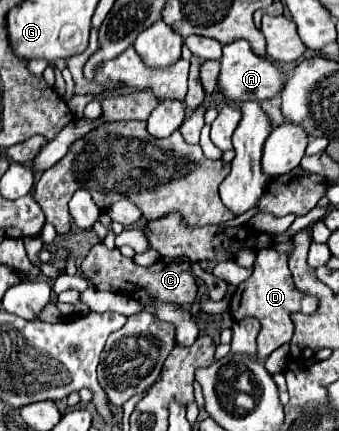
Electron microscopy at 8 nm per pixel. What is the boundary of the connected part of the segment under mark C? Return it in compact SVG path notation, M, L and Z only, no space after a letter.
M98 243L90 249L86 259L80 265L82 275L94 283L100 291L112 293L126 293L126 297L150 305L150 297L164 301L164 303L184 303L192 305L198 295L198 285L190 269L190 259L160 259L150 267L140 267L132 259L124 257L118 249L108 249L104 243Z

